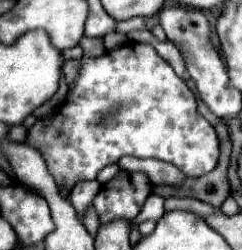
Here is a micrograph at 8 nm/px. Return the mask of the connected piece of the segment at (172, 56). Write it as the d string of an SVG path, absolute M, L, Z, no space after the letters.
M153 41L153 47L157 49L157 53L175 69L175 73L181 79L189 80L189 74L185 66L185 61L183 61L183 55L181 55L181 51L177 49L177 45L173 43L173 41L165 41L165 43L161 43L161 41Z

